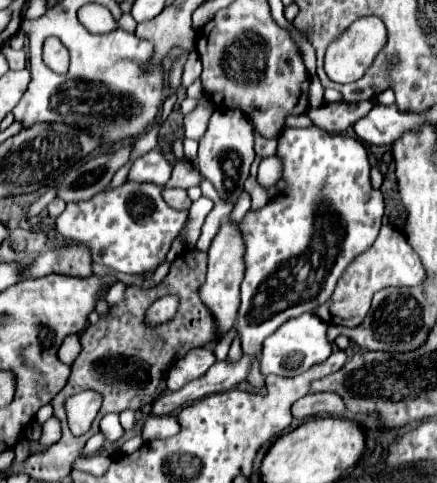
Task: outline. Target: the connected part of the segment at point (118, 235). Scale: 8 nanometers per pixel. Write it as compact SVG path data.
M140 182L140 196L92 196L90 200L66 204L66 210L56 218L56 232L68 242L84 244L90 250L92 260L98 264L112 266L118 272L126 274L140 274L156 270L158 264L164 262L164 256L170 250L170 244L180 234L184 222L186 222L186 212L170 208L162 198L160 186L152 182Z

